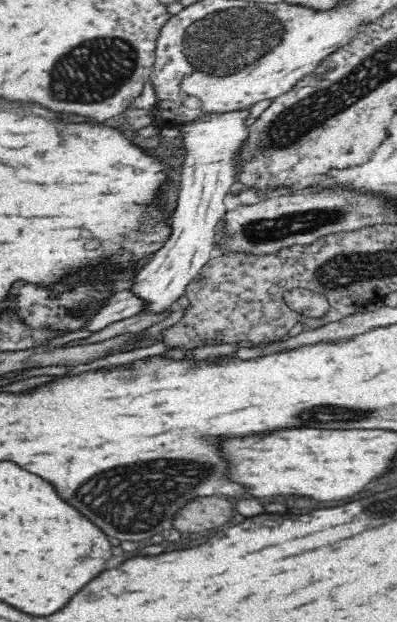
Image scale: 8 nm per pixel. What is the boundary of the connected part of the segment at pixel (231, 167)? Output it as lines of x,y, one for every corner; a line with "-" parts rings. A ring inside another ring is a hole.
239,109
225,115
201,114
191,121
173,123
173,127
183,133
185,141
185,161
179,179
173,235
165,247
131,279
133,285
129,291
144,303
140,315
161,315
171,309
171,305
185,295
189,282
198,277
203,265
211,259
211,251
215,247
215,223
225,213
223,197
227,195
231,183
237,181
235,159
249,135
249,113
251,109

